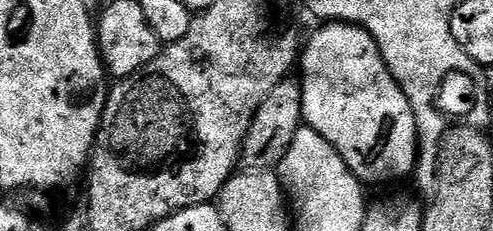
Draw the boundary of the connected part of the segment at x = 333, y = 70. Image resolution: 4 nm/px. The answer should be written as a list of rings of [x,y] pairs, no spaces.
[[[333,21],[319,28],[323,29],[317,30],[312,35],[311,42],[308,45],[306,42],[305,48],[301,53],[301,69],[303,65],[303,77],[301,76],[301,84],[303,86],[303,125],[306,128],[317,131],[317,135],[321,135],[321,139],[325,139],[325,143],[332,145],[337,151],[337,155],[341,155],[341,159],[345,159],[351,174],[358,177],[360,182],[366,183],[368,186],[370,186],[369,184],[383,185],[386,181],[399,181],[402,177],[410,178],[415,172],[415,162],[419,160],[417,119],[413,115],[413,107],[409,107],[409,99],[405,99],[405,91],[401,91],[397,79],[393,79],[393,75],[373,39],[373,35],[369,35],[369,31],[365,31],[359,25],[348,25],[346,21]]]

